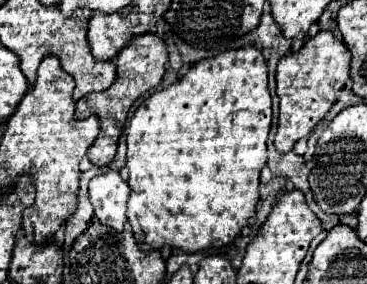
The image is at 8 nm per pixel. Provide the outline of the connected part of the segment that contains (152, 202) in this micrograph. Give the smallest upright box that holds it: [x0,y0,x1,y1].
[127,45,271,253]

